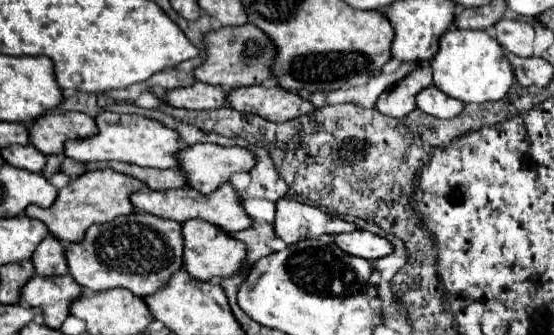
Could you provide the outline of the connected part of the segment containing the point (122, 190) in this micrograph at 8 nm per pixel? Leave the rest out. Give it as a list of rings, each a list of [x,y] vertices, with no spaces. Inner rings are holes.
[[[111,168],[107,170],[95,170],[95,172],[85,172],[83,176],[79,176],[75,182],[69,182],[65,188],[59,190],[57,200],[53,202],[51,208],[39,208],[39,206],[27,206],[25,214],[29,218],[37,218],[41,220],[49,232],[63,244],[69,242],[81,242],[85,230],[91,224],[101,224],[101,222],[111,222],[113,218],[121,216],[121,214],[133,214],[133,204],[129,202],[129,196],[133,192],[143,190],[145,184],[139,182],[137,178],[119,174]]]

